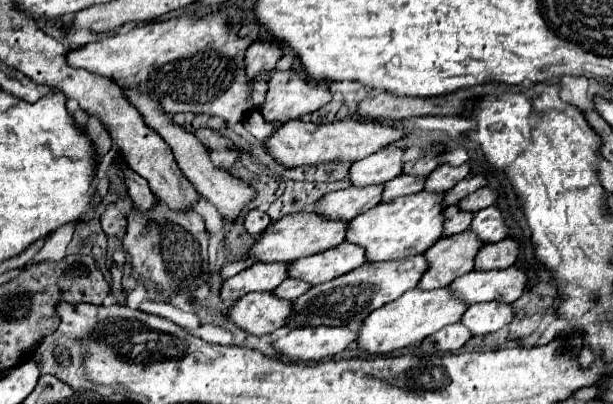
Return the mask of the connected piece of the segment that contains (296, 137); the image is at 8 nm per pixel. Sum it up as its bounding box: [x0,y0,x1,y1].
[263,118,403,168]

